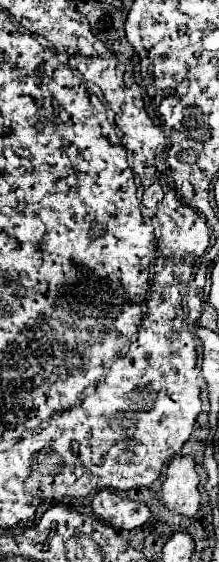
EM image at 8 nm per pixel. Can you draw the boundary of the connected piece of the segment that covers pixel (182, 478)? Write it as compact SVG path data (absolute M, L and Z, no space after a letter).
M177 455L167 467L167 479L161 489L161 499L165 507L173 513L193 517L199 509L199 475L193 457Z

